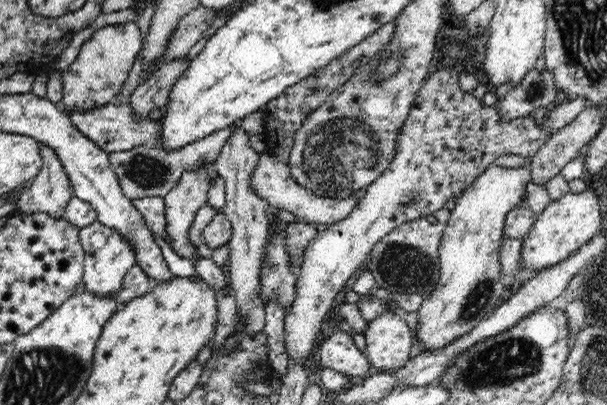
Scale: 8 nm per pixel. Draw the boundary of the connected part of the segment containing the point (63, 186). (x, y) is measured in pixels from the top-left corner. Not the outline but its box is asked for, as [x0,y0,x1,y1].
[16,143,72,218]

